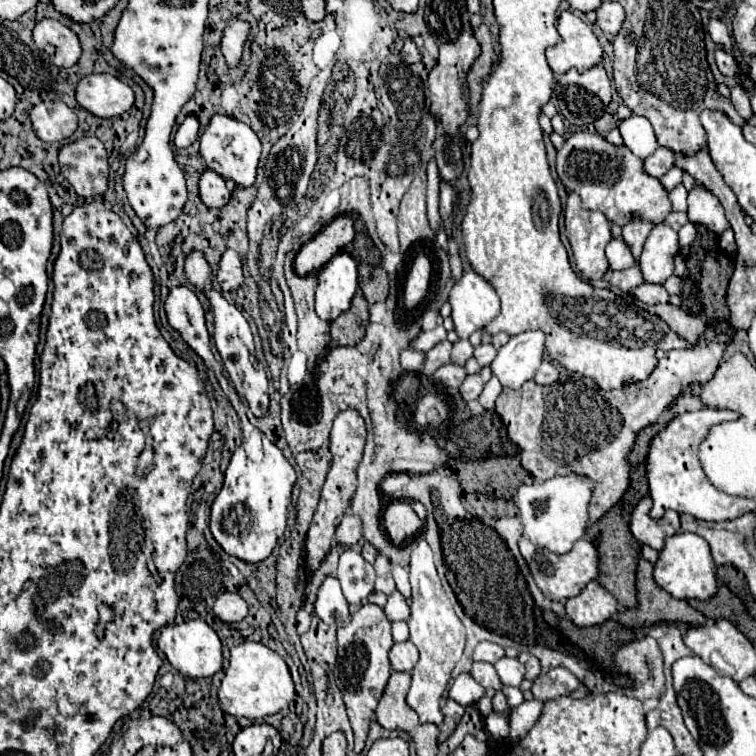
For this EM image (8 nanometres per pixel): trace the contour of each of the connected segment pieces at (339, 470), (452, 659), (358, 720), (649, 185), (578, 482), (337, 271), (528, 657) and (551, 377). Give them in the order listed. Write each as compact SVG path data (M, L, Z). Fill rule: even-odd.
M346 408L342 410L332 426L332 434L330 434L330 452L332 452L332 466L330 472L326 476L326 482L322 486L322 496L320 496L320 504L314 512L314 518L310 522L308 528L308 536L306 536L306 562L310 566L310 570L316 570L320 566L320 562L324 560L324 556L328 554L328 550L334 544L334 532L342 520L342 516L348 510L348 504L356 492L356 468L358 462L362 460L362 450L364 450L364 442L366 442L366 422L364 418L352 410Z
M422 534L410 542L410 550L412 550L412 560L410 560L412 614L410 614L408 626L410 626L410 640L420 650L420 660L412 670L412 686L410 686L406 700L408 700L408 706L412 710L416 710L420 722L432 722L432 724L440 726L444 720L444 716L440 712L440 700L448 686L454 666L462 656L466 636L464 636L464 626L462 626L460 618L456 616L456 612L440 584L440 578L438 578L436 566L434 566L434 554L432 554L430 546L426 544L426 540L422 538Z
M366 602L354 614L350 624L338 628L338 664L334 668L334 676L336 676L336 684L342 692L344 704L346 704L348 720L354 730L356 754L360 754L364 750L370 720L372 720L376 704L380 702L382 692L388 684L390 670L392 670L388 652L392 646L394 646L394 640L392 640L392 632L390 632L390 620L386 618L384 610L376 604Z
M572 134L558 150L556 170L566 190L576 192L582 198L586 210L600 210L612 224L624 226L634 218L660 224L672 210L666 188L658 178L644 172L644 160L634 156L626 146L606 142L600 134Z
M568 474L550 478L544 482L522 484L516 492L516 506L526 536L532 544L550 550L554 554L566 554L586 534L588 528L588 504L594 492L594 480L582 474Z
M340 252L318 272L316 288L316 314L332 322L350 308L352 296L358 288L358 264L356 260Z
M522 652L520 656L518 656L518 660L526 666L526 680L534 680L538 674L540 674L540 660L536 658L536 656L532 656L532 654L528 654L528 652Z
M544 360L544 362L540 364L536 376L534 376L534 382L536 382L536 384L552 384L552 382L558 380L558 376L560 376L560 374L558 374L558 368L556 368L552 362Z

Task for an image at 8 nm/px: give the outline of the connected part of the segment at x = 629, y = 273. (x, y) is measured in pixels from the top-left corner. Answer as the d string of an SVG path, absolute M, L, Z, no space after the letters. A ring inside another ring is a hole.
M632 266L632 268L622 270L622 272L612 272L612 278L610 278L610 284L620 288L622 292L632 292L642 282L644 280L642 280L642 272L638 266Z

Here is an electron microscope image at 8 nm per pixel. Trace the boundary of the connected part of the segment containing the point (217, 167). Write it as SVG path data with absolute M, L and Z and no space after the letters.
M216 114L200 136L200 154L210 170L220 174L224 180L232 180L238 186L252 186L256 182L256 168L260 160L260 140L254 130L236 118Z

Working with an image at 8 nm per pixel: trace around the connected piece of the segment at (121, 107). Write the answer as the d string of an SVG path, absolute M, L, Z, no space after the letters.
M90 74L78 82L76 100L100 118L124 114L134 104L134 90L112 74Z

